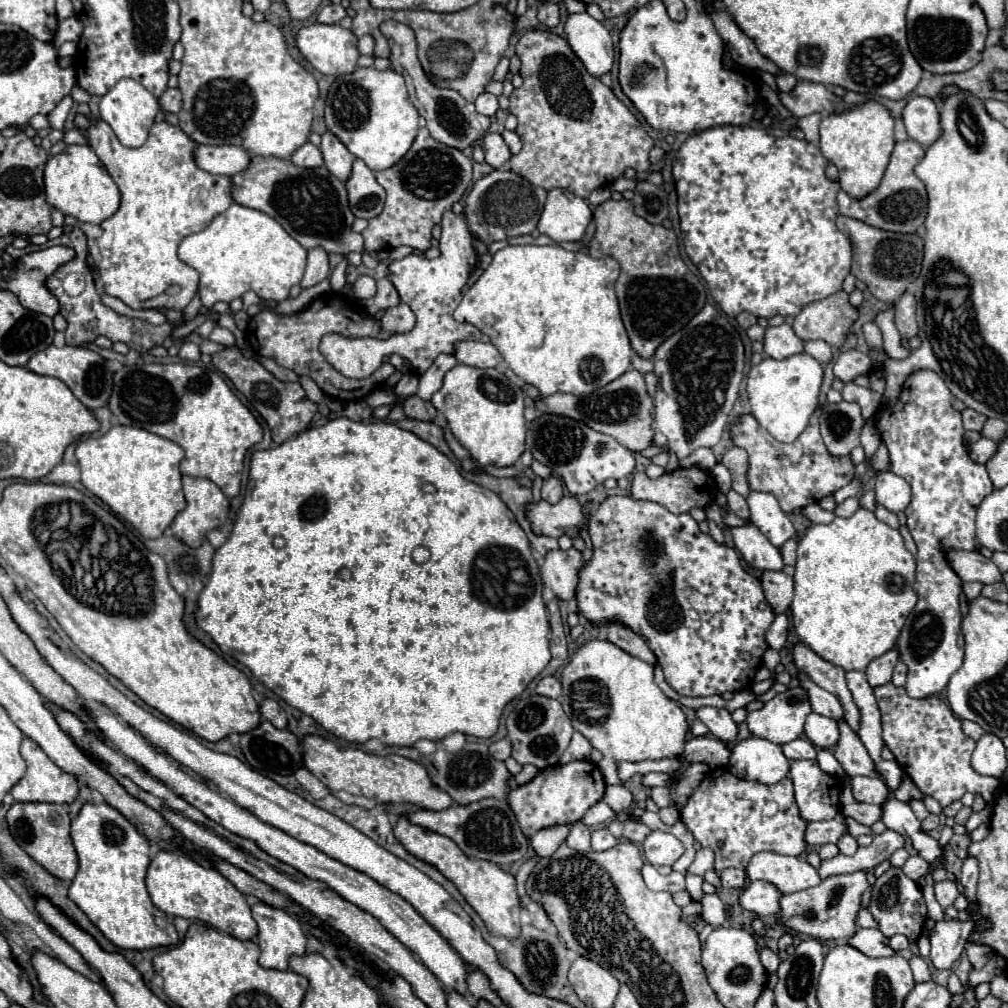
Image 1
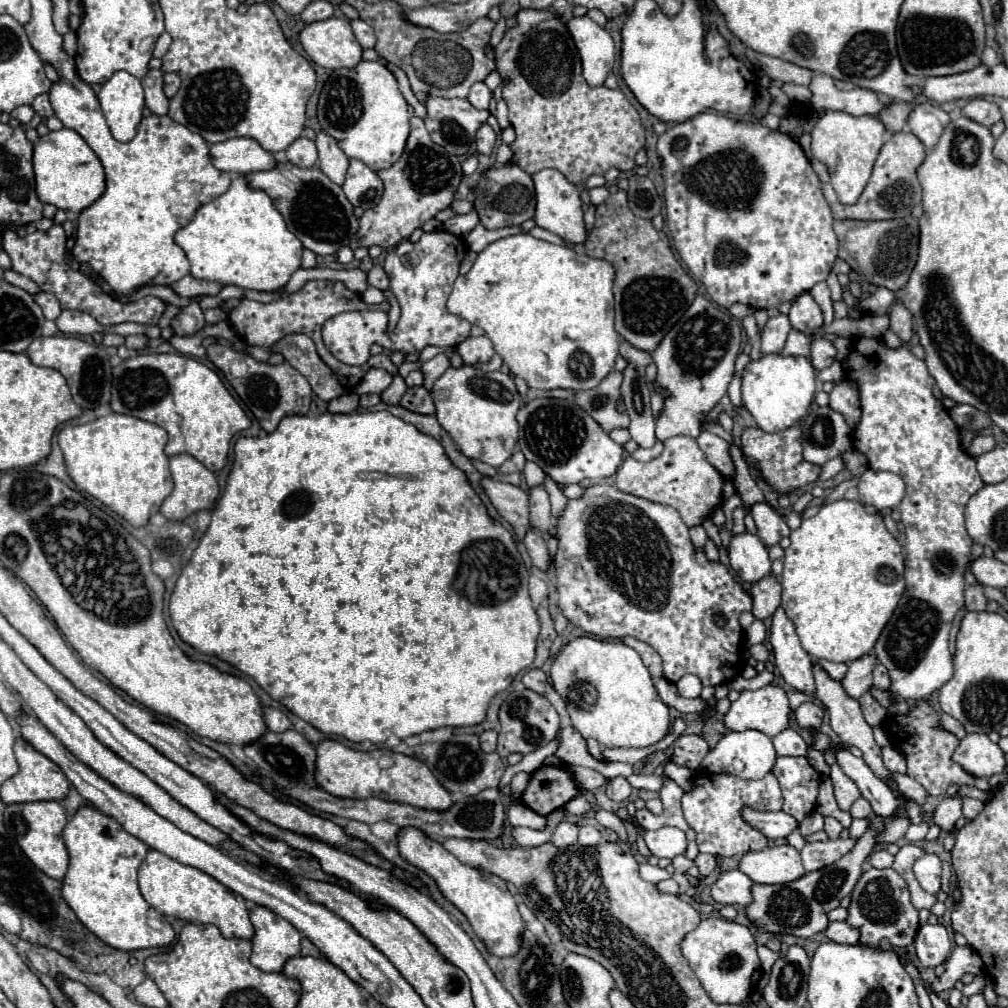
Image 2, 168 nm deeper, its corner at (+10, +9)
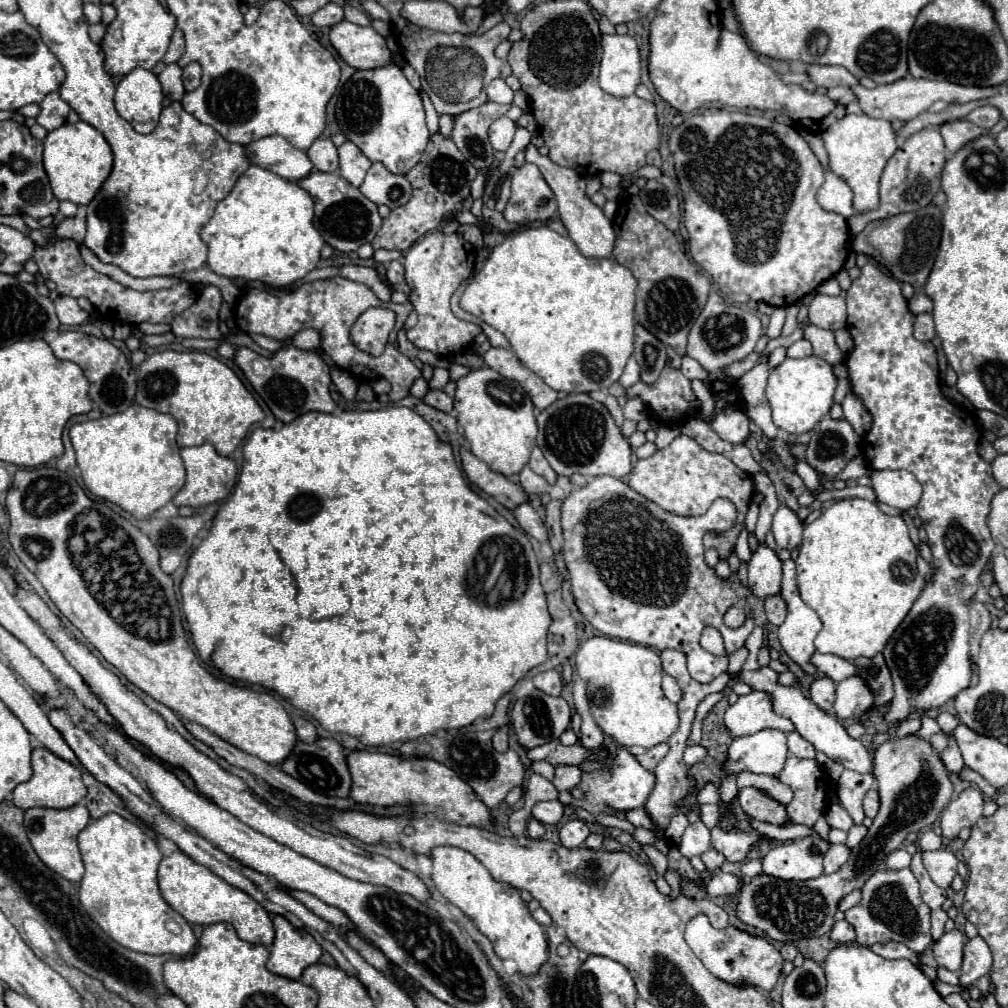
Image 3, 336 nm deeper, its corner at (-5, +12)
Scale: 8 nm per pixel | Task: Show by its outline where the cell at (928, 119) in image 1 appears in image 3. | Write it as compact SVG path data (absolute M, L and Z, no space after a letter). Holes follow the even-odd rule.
M958 119L958 121L944 123L940 127L940 133L944 137L944 143L946 143L948 151L956 153L964 145L968 145L968 141L974 141L976 137L982 137L984 135L984 129L980 129L978 125L972 125L966 119Z

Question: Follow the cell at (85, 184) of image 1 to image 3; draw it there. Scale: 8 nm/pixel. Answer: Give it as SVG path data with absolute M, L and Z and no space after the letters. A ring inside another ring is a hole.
M84 121L64 123L62 127L46 135L42 145L44 145L44 171L50 179L50 187L56 199L72 201L76 205L88 205L112 171L112 151L102 133Z

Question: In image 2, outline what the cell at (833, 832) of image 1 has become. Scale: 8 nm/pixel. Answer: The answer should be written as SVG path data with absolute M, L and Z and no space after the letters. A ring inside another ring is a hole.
M743 808L743 818L747 824L757 828L771 840L789 836L795 828L799 828L799 822L785 812L757 812L751 808Z

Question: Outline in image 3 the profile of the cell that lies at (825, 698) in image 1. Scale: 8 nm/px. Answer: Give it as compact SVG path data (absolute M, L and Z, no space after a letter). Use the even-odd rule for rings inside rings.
M788 559L788 561L782 565L782 569L784 569L784 577L782 577L782 591L780 591L780 595L782 595L782 599L786 601L788 615L786 615L786 621L778 627L778 639L780 639L780 645L782 645L782 649L786 651L786 655L788 655L794 663L798 663L806 673L814 675L814 673L816 673L816 667L810 663L810 657L812 657L812 653L816 651L816 649L814 649L814 639L816 639L818 631L822 629L822 621L818 619L816 611L810 609L810 607L800 599L800 595L798 595L798 587L796 587L796 565L794 565L794 561Z

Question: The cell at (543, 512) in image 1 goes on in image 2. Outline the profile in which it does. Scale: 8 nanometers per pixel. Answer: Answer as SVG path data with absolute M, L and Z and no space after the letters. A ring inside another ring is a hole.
M485 478L483 488L487 492L487 496L491 498L493 506L497 508L497 512L513 526L519 542L525 538L525 532L535 530L529 524L529 496L527 492L523 492L517 486L499 482L499 480L491 480Z

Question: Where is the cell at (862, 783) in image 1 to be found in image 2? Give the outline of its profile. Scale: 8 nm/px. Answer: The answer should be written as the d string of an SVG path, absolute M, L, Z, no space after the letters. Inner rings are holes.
M837 764L831 766L831 780L833 780L835 798L839 802L839 808L849 810L851 804L861 796L857 784L853 784L853 780L849 780L849 776L845 776L845 772L841 772L841 768L837 768Z

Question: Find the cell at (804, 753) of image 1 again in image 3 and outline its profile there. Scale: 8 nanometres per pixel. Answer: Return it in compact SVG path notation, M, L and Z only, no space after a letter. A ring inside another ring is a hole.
M796 731L788 733L788 749L792 755L796 755L800 759L814 759L814 755L816 755L814 747L808 741L804 741Z

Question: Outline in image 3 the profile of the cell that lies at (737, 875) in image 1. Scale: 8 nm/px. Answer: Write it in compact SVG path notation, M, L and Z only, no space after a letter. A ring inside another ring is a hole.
M710 849L710 851L706 851L706 853L702 855L702 861L704 861L706 869L710 869L710 871L716 871L716 869L720 869L720 865L722 865L726 859L724 859L724 855L722 855L720 851L716 851L716 849Z

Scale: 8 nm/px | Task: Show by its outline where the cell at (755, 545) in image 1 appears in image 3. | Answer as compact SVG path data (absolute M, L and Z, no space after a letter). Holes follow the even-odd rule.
M760 545L748 563L748 587L758 599L768 599L772 595L780 593L780 581L782 581L782 561L778 555L766 547Z

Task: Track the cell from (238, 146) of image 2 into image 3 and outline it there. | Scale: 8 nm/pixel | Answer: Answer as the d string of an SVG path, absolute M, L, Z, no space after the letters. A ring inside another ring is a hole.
M270 135L270 137L250 143L248 157L254 165L274 171L276 175L290 179L290 181L300 181L300 179L308 177L314 169L308 155L304 151L296 149L294 145L290 145L280 135Z

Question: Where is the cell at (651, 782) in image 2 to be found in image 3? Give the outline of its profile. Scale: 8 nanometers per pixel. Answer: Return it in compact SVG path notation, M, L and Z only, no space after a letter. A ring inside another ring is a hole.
M764 729L748 737L738 737L728 749L726 769L730 773L750 771L764 775L778 775L786 763L788 747L786 733L778 729Z

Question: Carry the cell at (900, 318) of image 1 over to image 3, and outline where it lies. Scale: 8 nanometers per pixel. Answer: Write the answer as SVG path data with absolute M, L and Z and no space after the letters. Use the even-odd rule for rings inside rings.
M922 313L922 315L916 317L914 337L918 341L932 341L936 337L936 333L934 333L934 321L932 321L930 313Z

